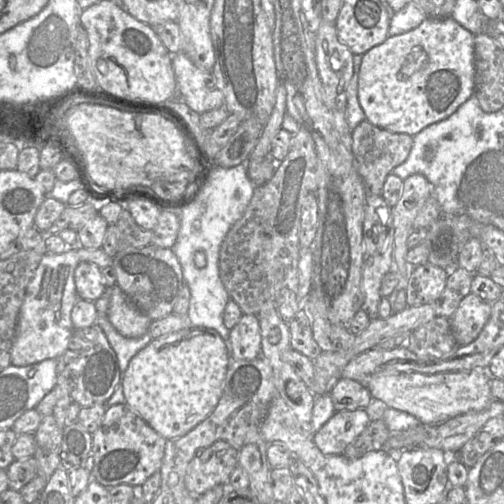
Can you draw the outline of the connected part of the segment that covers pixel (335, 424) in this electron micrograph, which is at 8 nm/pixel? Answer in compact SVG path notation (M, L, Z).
M364 409L338 411L312 436L312 440L324 455L343 455L345 448L369 423L369 415Z

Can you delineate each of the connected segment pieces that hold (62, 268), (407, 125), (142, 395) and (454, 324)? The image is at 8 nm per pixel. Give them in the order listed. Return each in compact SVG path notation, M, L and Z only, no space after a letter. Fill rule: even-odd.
M68 247L60 254L45 253L30 280L20 308L16 335L11 349L11 365L27 366L47 359L58 359L66 351L74 327L71 311L78 300L74 270L80 262L90 262L99 268L112 265L112 259L102 248Z
M452 17L426 18L418 27L387 39L367 51L362 58L358 78L358 100L366 120L394 132L415 136L426 127L451 116L474 95L474 38Z
M188 327L153 339L129 362L122 379L125 403L166 440L180 438L216 408L229 358L229 344L214 329Z
M473 293L462 299L450 317L451 331L458 345L468 345L478 337L490 318L491 304Z

